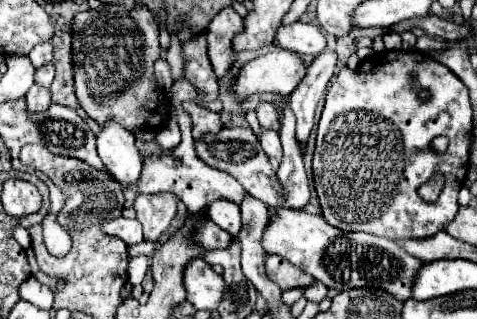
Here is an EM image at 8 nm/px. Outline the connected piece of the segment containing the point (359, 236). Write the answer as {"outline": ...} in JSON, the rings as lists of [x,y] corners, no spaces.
{"outline":[[[279,209],[265,227],[261,247],[267,253],[281,255],[289,263],[337,291],[381,287],[387,293],[393,293],[397,299],[409,299],[409,281],[413,281],[413,273],[417,273],[417,269],[423,265],[423,261],[417,261],[417,257],[403,251],[391,239],[369,233],[345,233],[331,227],[325,217],[309,215],[303,209]]]}

